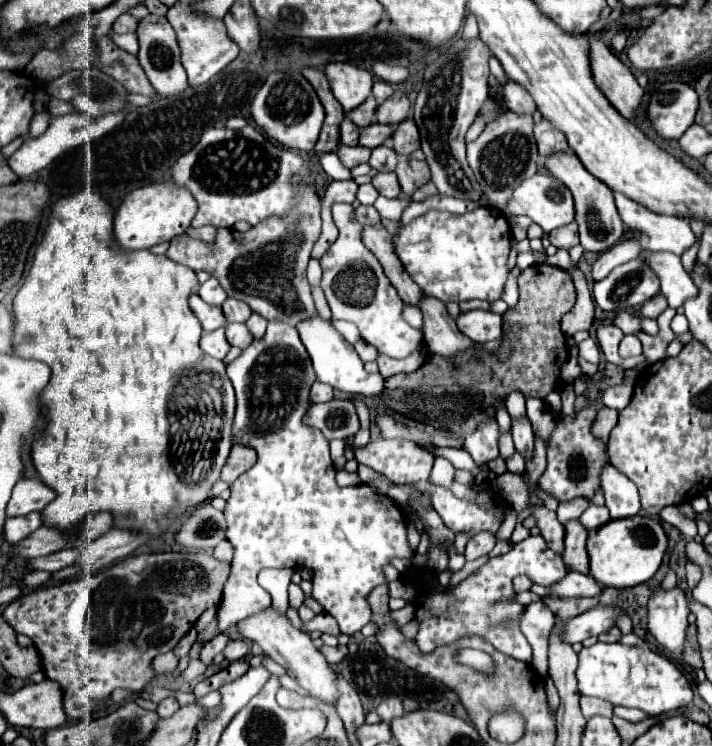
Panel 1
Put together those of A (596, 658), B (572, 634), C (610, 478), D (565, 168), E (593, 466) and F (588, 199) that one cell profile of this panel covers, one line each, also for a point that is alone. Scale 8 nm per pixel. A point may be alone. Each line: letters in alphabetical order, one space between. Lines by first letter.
A
B
C
D F
E

